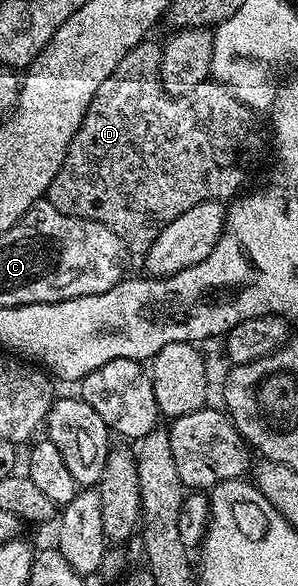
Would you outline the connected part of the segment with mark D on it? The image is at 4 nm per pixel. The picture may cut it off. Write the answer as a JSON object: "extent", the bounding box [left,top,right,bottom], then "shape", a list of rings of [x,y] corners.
{"extent":[45,39,259,254],"shape":[[[151,39],[140,41],[137,47],[133,47],[127,52],[125,59],[121,59],[121,63],[117,63],[113,75],[109,75],[109,79],[105,79],[105,83],[101,83],[101,87],[97,87],[97,95],[93,95],[93,103],[89,103],[89,111],[85,111],[85,119],[81,123],[77,135],[73,135],[73,143],[69,143],[65,163],[61,167],[61,171],[57,171],[53,183],[47,189],[45,198],[50,205],[57,207],[57,211],[61,211],[65,215],[80,217],[86,221],[101,223],[105,227],[109,227],[109,231],[113,231],[113,235],[117,235],[117,239],[121,239],[124,250],[128,254],[147,254],[149,247],[153,247],[153,239],[157,239],[157,235],[161,235],[161,231],[165,231],[165,227],[169,227],[169,223],[173,223],[173,219],[177,219],[177,215],[185,215],[185,211],[189,211],[189,207],[197,207],[197,203],[206,201],[234,198],[244,188],[242,185],[243,180],[247,177],[247,168],[251,165],[251,153],[255,153],[259,149],[259,125],[255,122],[256,110],[241,103],[241,99],[237,99],[231,89],[226,89],[220,81],[214,79],[197,83],[197,87],[193,87],[193,91],[189,91],[185,95],[170,97],[163,89],[159,78],[159,60],[162,54],[162,48],[158,44],[154,45]]]}

